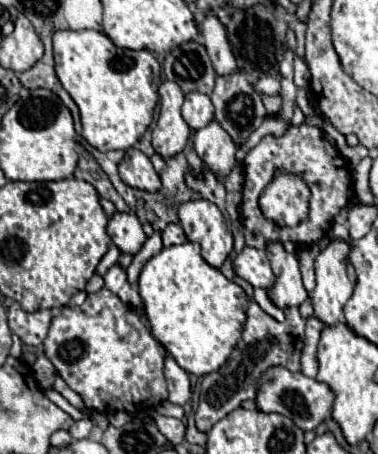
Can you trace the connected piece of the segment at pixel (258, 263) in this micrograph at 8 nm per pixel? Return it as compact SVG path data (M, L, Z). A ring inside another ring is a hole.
M245 247L233 259L233 271L253 287L263 287L263 289L269 289L275 279L267 253L253 247Z

